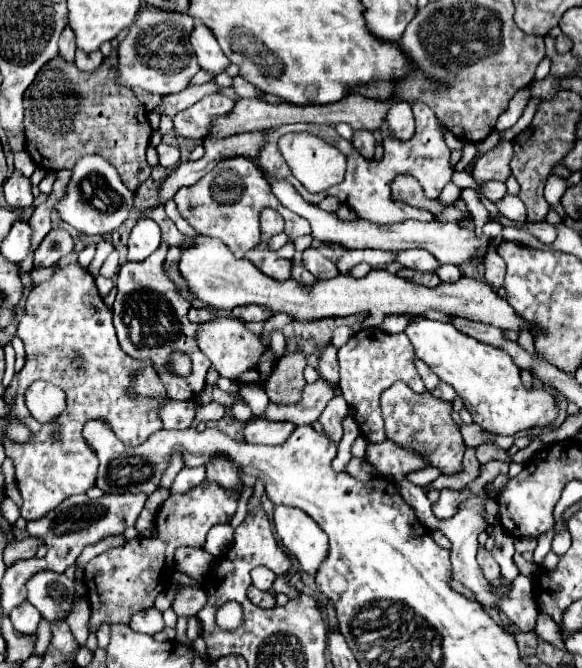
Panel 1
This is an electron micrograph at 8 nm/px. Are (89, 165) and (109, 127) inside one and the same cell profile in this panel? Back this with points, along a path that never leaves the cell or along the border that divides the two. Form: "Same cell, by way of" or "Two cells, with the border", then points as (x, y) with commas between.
Two cells, with the border (71, 170), (76, 165), (76, 162), (80, 161), (80, 158), (98, 155), (112, 164), (120, 175), (122, 182), (130, 190), (135, 191)

